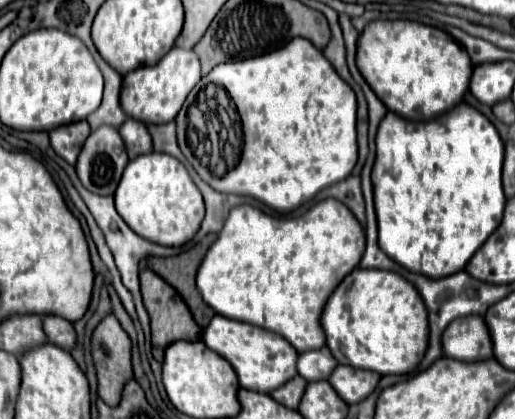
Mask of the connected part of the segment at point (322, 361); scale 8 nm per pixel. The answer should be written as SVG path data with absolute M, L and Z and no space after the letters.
M322 347L316 351L300 353L296 369L298 369L298 375L304 377L306 381L320 381L320 379L326 379L336 365L338 361L330 355L326 347Z

